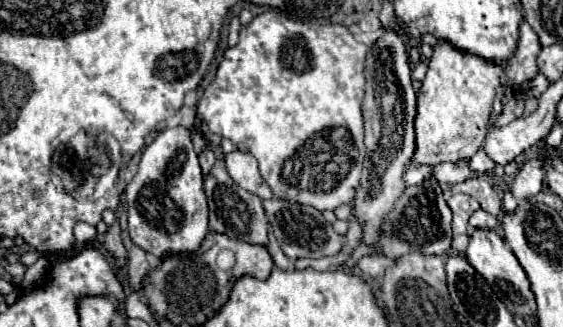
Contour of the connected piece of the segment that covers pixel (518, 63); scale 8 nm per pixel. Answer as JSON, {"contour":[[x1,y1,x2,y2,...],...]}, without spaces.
{"contour":[[523,19,519,25,517,49,505,67,505,75,507,75,507,81,511,87,523,85,525,81,531,81,539,73,539,69,537,69,539,51,541,51,541,43,537,41,537,33,533,33,531,25]]}

